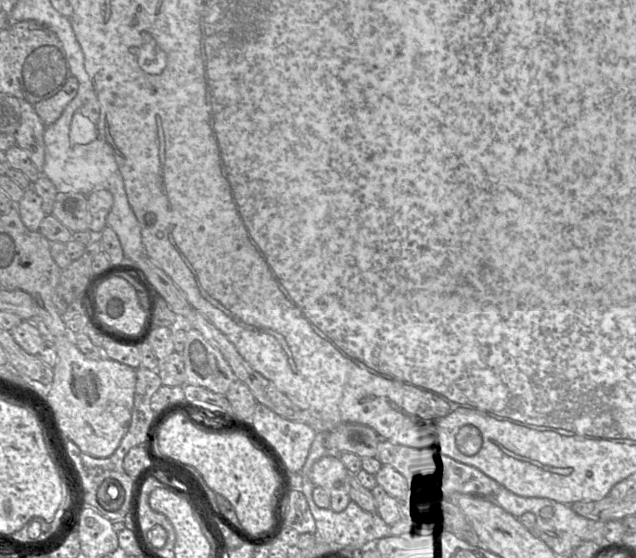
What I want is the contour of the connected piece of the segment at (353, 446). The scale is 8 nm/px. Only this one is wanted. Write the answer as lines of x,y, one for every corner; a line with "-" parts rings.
342,424
326,433
326,447
334,454
352,453
360,458
376,458
380,437
370,427

